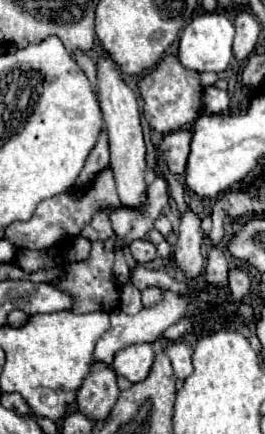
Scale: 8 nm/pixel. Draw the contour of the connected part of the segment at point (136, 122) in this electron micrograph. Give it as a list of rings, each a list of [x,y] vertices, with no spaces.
[[[109,55],[99,59],[97,65],[97,79],[99,79],[99,103],[103,111],[105,131],[109,135],[109,149],[111,149],[111,169],[115,173],[117,181],[117,193],[123,207],[137,209],[147,203],[147,185],[145,185],[145,141],[143,141],[143,129],[141,129],[141,115],[135,93],[125,85],[121,79],[121,73],[117,65],[111,61]]]

